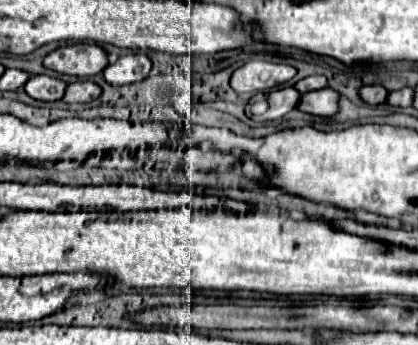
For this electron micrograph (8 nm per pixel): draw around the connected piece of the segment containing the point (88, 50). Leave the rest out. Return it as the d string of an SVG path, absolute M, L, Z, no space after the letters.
M71 44L53 50L43 58L45 68L69 76L95 76L107 66L107 54L97 44Z

